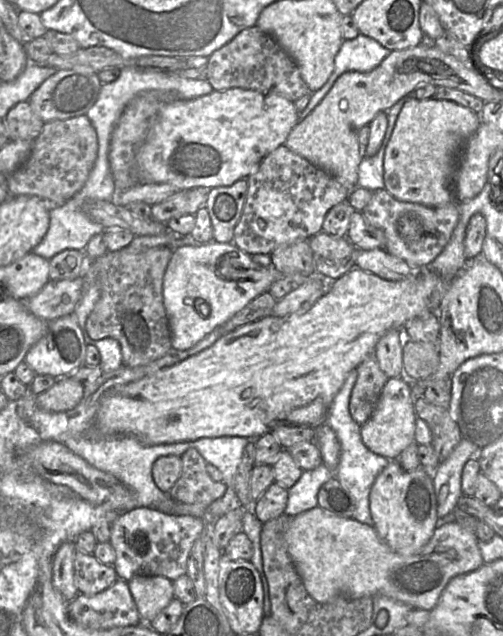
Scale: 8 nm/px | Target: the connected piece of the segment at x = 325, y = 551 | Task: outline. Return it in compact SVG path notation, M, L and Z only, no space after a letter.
M316 506L295 515L285 534L287 551L308 594L319 603L326 603L339 595L350 598L386 596L411 609L431 611L451 579L480 568L484 561L476 534L462 528L456 521L436 527L429 542L414 555L402 555L393 551L377 534L374 527L353 518L339 517Z

